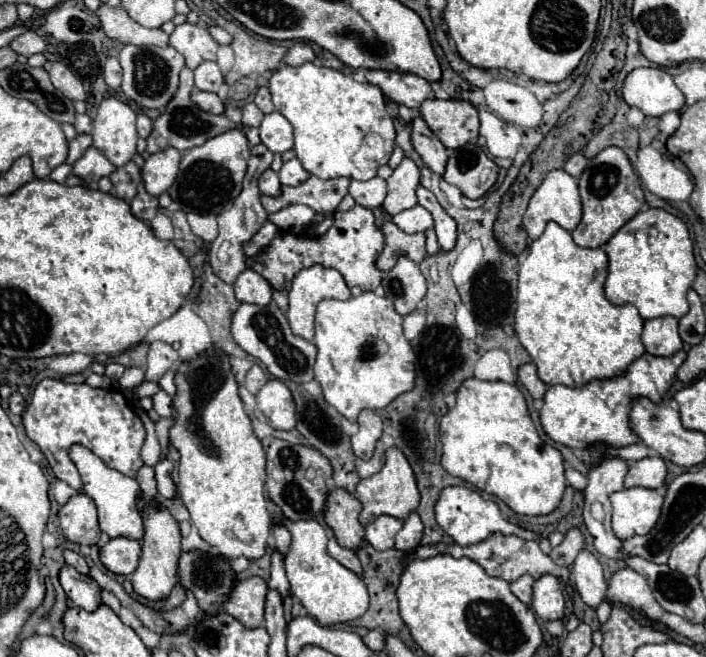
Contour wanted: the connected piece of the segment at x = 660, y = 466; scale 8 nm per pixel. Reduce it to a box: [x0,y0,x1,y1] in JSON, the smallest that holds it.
[625,456,667,490]

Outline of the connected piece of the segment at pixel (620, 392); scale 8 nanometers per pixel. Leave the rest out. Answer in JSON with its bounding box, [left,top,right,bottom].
[541,350,685,448]

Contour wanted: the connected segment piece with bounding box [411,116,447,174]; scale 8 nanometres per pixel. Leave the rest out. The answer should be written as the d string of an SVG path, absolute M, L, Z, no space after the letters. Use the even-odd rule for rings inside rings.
M417 116L411 122L411 140L413 140L415 150L423 158L425 166L431 168L437 174L443 174L445 172L445 164L447 164L447 148L429 130L429 126L423 122L421 116Z

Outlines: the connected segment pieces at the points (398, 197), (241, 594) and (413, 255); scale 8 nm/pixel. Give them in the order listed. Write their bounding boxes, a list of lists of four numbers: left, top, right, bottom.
[[383,158,419,216],[223,576,267,628],[377,220,427,270]]

